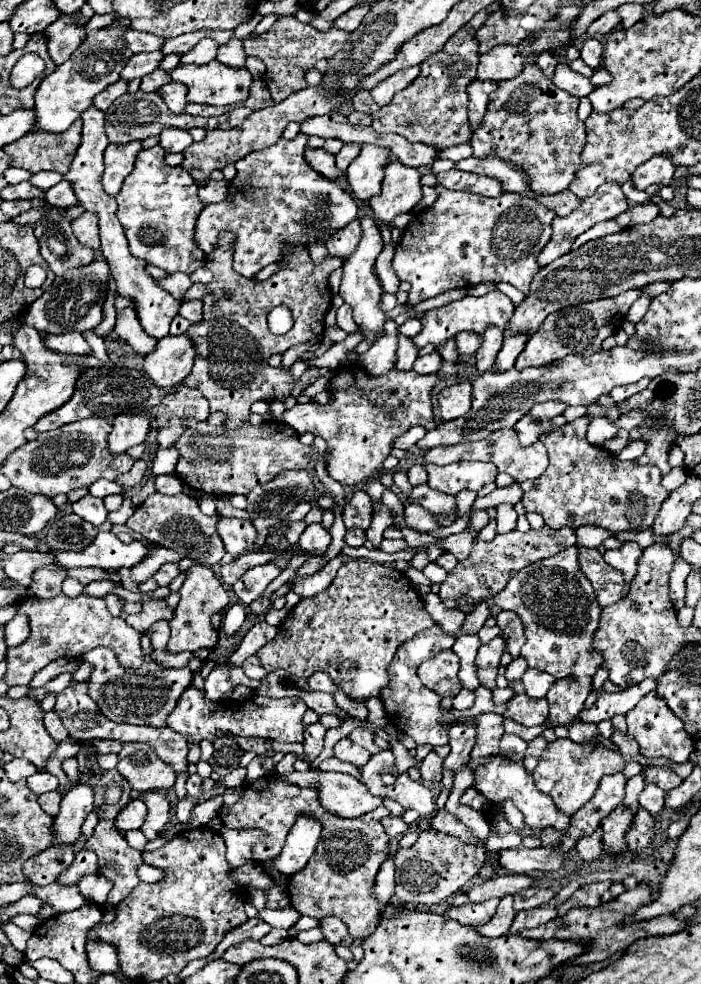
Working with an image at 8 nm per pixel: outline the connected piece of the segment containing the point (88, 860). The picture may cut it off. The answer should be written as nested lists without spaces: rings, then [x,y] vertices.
[[[81,849],[75,855],[75,861],[57,877],[55,883],[59,883],[59,885],[75,885],[75,883],[79,883],[79,879],[83,875],[89,875],[89,873],[97,873],[97,855],[93,851]]]

